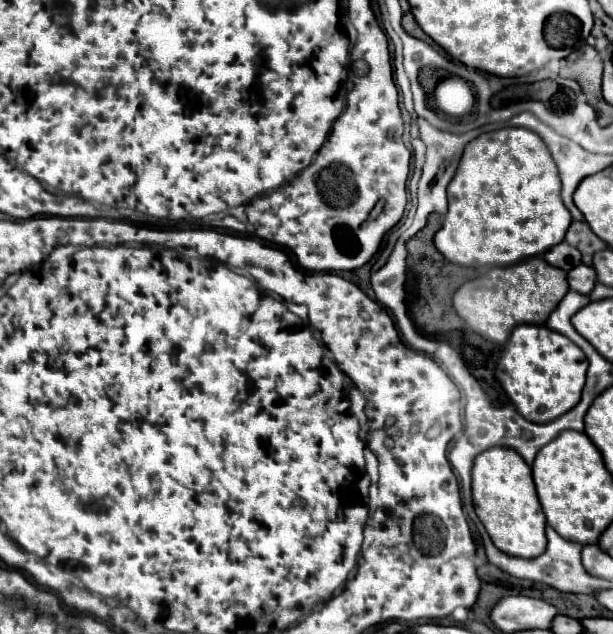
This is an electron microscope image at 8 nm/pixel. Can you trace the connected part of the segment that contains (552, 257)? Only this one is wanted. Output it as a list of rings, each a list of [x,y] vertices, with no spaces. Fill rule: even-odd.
[[[561,242],[561,244],[553,246],[549,252],[545,252],[543,258],[551,266],[557,266],[557,268],[561,268],[565,272],[569,272],[573,266],[581,264],[581,254],[573,246],[569,246],[567,242]]]

